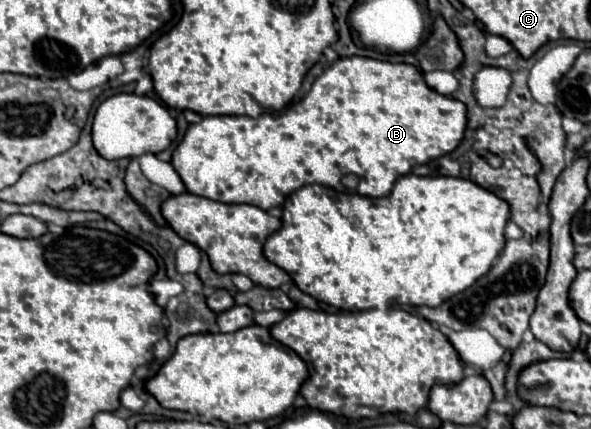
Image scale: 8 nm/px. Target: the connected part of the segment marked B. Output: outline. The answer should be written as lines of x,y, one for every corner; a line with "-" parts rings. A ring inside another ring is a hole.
350,56
338,58
330,66
318,64
306,80
312,80
306,96
290,106
286,114
262,114
260,118
206,116
202,122
190,124
184,140
172,152
172,166
184,180
186,190
216,202
254,204
262,210
270,210
280,208
294,190
308,184
322,184
344,192
342,178
356,174
356,192
380,198
388,196
394,182
410,174
414,166
450,154
464,138
466,106
460,100
428,88
424,74
416,70
416,66

